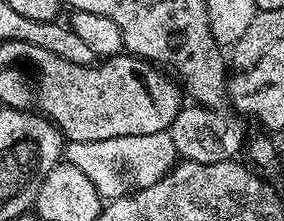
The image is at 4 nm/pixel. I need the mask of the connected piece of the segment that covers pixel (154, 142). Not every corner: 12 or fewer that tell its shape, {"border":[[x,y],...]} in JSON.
{"border":[[170,131],[73,142],[109,201],[156,184],[179,159]]}

